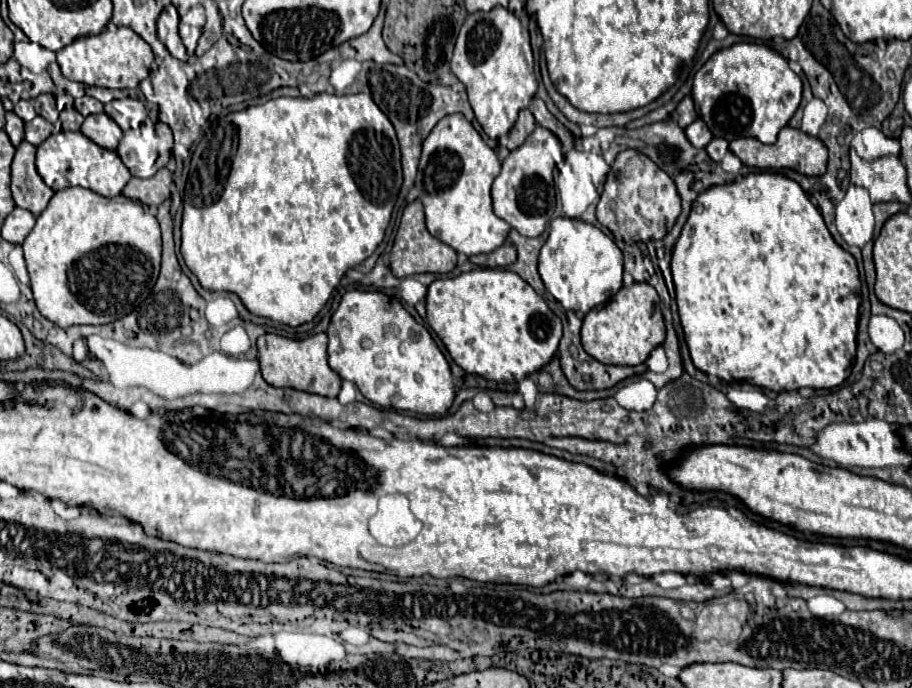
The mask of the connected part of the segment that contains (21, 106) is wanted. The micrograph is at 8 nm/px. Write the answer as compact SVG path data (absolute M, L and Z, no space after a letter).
M19 101L13 111L15 111L23 121L31 121L31 119L35 117L35 109L33 109L31 101Z

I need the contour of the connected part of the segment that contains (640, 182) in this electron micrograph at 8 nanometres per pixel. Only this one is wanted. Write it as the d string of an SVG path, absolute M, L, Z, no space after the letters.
M625 149L617 155L615 163L611 165L611 173L607 175L601 201L597 205L597 221L607 227L615 239L623 239L625 243L649 243L653 237L655 241L663 239L675 225L677 217L681 215L681 197L673 183L673 179L657 165L653 163L645 153L637 149Z

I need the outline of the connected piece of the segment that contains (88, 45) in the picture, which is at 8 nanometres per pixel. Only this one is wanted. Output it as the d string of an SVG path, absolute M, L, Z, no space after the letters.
M117 27L115 31L105 29L99 35L75 39L73 43L57 51L57 63L63 75L71 81L107 89L135 89L149 75L153 51L133 29Z

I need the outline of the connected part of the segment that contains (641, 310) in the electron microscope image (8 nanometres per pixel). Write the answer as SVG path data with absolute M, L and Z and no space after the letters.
M633 283L605 305L591 309L581 327L581 341L585 353L605 365L635 367L645 363L649 353L665 341L665 323L659 309L659 295L649 283Z

